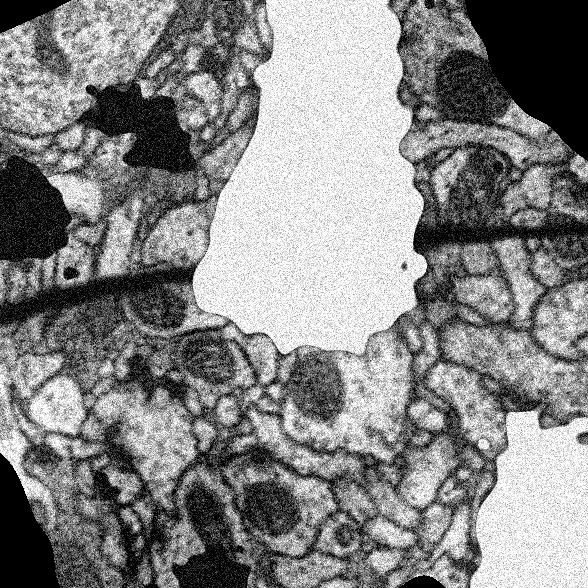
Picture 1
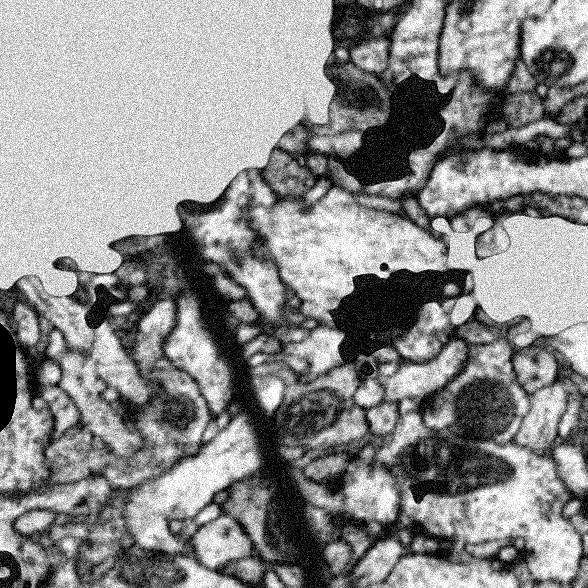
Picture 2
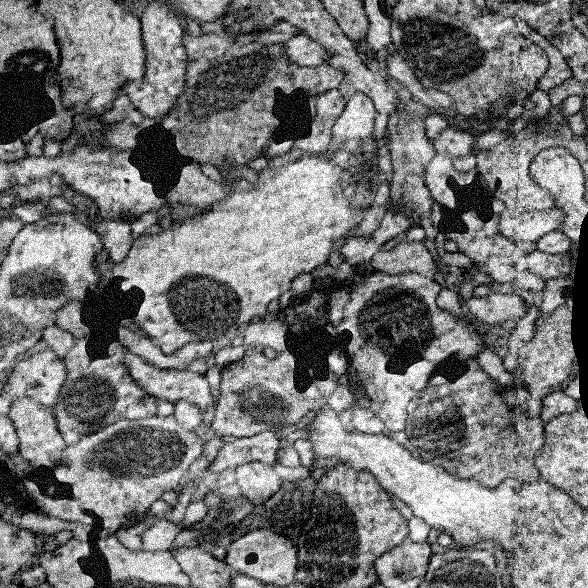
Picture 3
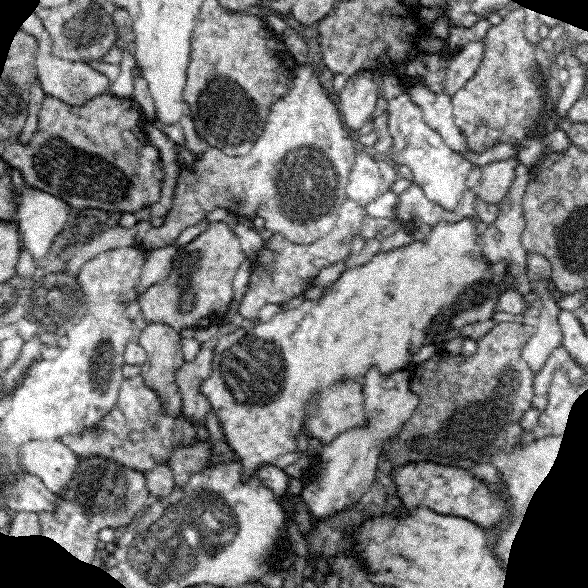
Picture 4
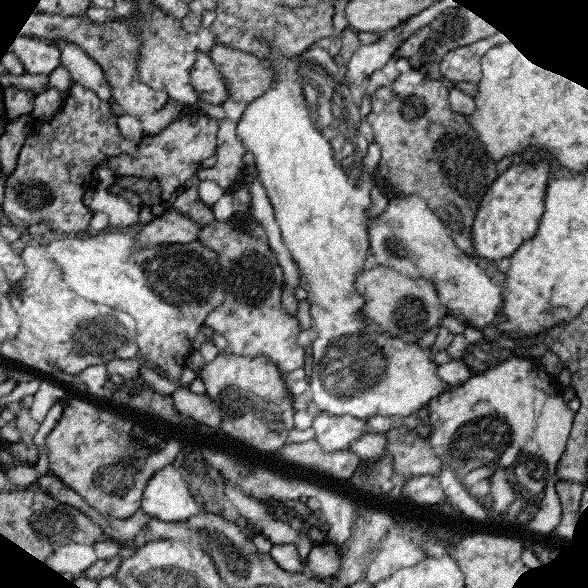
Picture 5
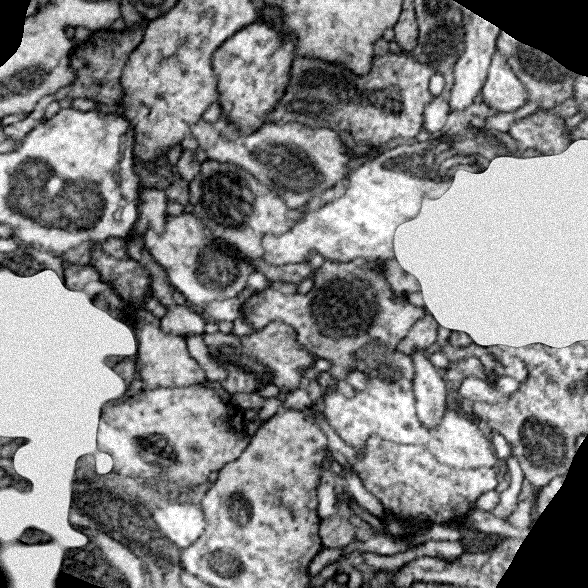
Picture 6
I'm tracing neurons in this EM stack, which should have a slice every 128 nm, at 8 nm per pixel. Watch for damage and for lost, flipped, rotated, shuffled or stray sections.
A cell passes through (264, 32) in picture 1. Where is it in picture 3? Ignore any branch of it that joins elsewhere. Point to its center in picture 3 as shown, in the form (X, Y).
(555, 170)

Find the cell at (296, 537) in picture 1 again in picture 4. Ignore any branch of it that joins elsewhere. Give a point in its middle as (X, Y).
(136, 433)

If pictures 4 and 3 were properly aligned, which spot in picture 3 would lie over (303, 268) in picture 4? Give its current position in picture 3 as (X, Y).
(321, 295)

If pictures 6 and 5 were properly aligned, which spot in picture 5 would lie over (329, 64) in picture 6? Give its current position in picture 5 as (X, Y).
(468, 151)

